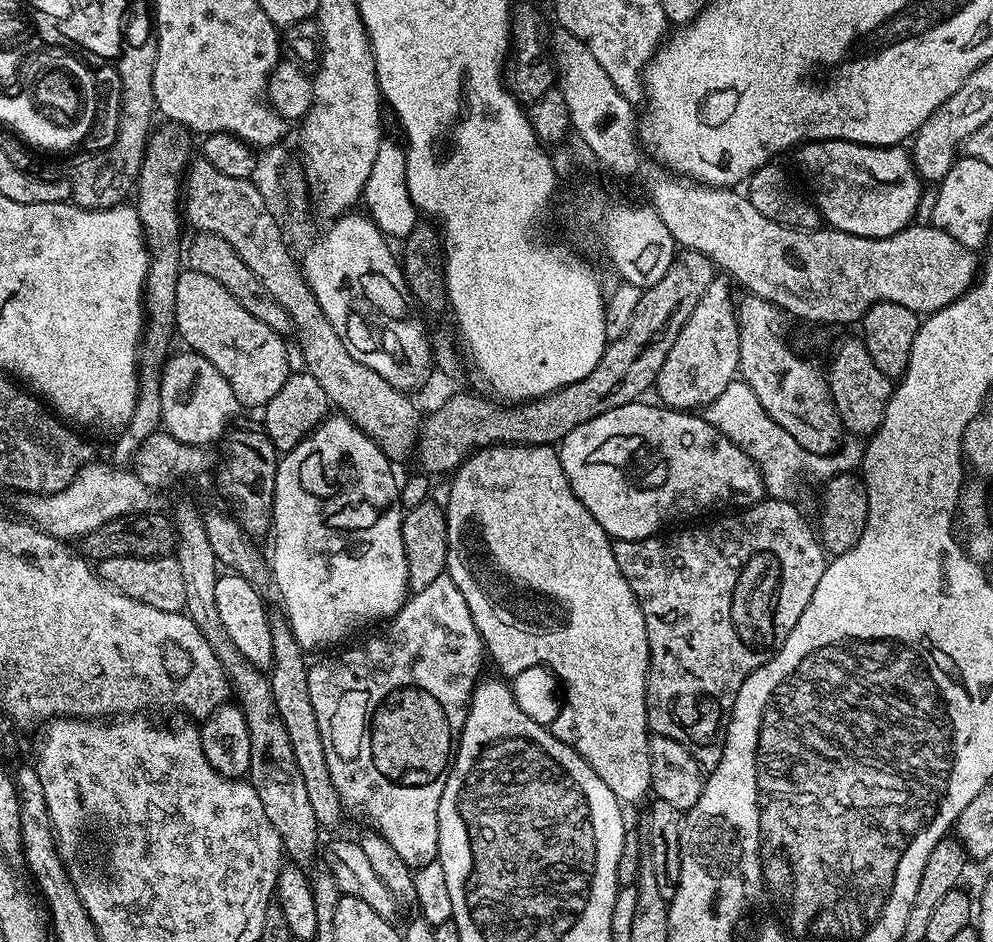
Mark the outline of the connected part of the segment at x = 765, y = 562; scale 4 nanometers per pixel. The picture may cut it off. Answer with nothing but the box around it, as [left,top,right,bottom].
[612,498,826,770]

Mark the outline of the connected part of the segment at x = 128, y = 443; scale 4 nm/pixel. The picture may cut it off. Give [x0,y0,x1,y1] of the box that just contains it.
[111,122,193,466]

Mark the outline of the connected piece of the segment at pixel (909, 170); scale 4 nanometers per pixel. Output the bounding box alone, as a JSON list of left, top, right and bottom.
[798,140,922,238]

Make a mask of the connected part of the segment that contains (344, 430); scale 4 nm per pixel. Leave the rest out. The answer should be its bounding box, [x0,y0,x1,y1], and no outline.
[270,414,409,654]

